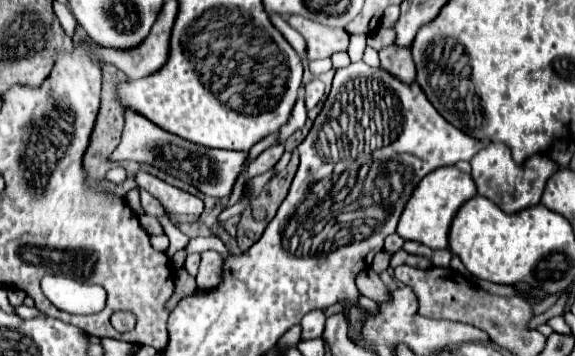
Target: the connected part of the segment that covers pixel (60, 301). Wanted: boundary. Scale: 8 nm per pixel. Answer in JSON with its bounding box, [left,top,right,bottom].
[42,275,106,315]

